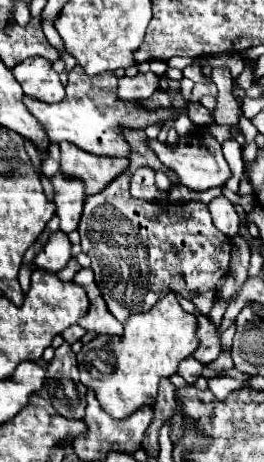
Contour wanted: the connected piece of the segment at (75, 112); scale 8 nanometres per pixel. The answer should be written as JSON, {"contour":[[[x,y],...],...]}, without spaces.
{"contour":[[[75,66],[69,72],[69,84],[67,84],[67,96],[59,104],[39,104],[39,100],[31,100],[25,96],[25,106],[29,112],[43,124],[49,142],[71,142],[85,152],[97,154],[97,156],[129,156],[129,142],[123,138],[123,130],[145,130],[151,124],[163,124],[167,120],[177,118],[171,108],[159,108],[159,110],[149,110],[143,108],[139,102],[131,102],[131,112],[129,112],[129,102],[121,100],[117,96],[117,76],[113,72],[99,74],[95,78],[89,78],[81,66]]]}

